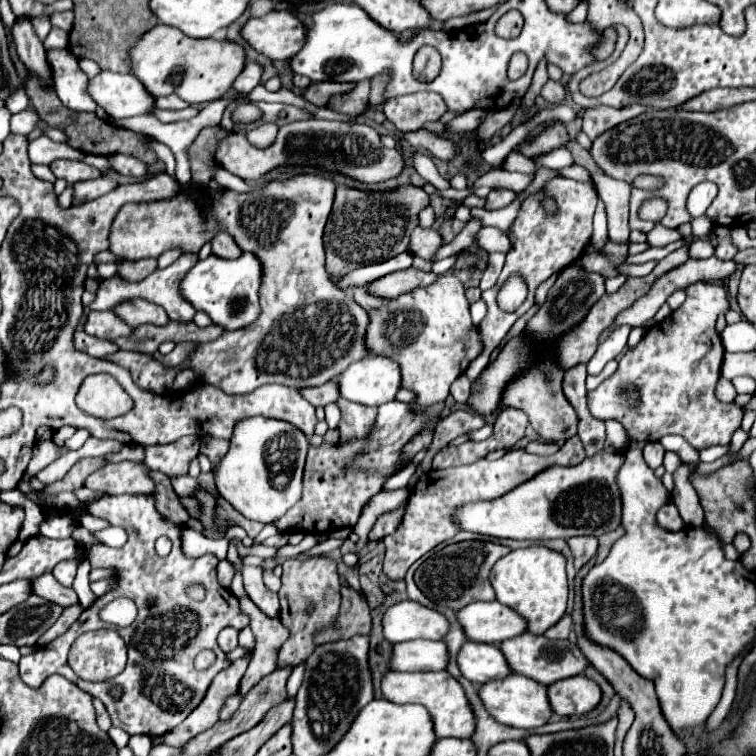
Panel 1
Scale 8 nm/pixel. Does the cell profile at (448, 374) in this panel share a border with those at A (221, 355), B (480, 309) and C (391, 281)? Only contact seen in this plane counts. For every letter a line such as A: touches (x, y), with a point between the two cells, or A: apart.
A: touches (366, 334)
B: touches (471, 317)
C: touches (416, 288)

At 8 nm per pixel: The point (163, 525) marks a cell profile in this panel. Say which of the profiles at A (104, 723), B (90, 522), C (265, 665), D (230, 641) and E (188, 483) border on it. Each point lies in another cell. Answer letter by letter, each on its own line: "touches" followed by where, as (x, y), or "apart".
A: touches (104, 707)
B: touches (100, 518)
C: touches (244, 611)
D: touches (218, 634)
E: apart

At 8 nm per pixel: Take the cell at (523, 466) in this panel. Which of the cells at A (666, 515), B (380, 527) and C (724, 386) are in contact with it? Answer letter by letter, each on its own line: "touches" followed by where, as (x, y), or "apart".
A: apart
B: touches (398, 524)
C: apart

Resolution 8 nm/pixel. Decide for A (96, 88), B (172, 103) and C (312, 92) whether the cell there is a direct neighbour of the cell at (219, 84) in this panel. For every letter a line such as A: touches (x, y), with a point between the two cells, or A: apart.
A: touches (144, 85)
B: touches (176, 95)
C: apart

